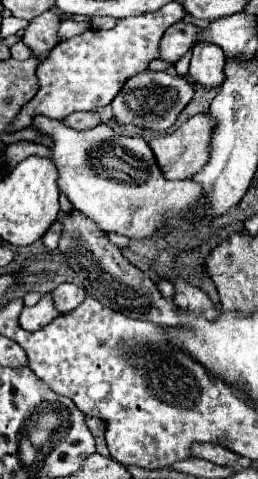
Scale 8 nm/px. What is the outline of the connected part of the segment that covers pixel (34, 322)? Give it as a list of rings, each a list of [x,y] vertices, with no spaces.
[[[43,295],[41,301],[35,307],[23,307],[21,315],[19,315],[19,327],[25,331],[37,331],[41,327],[45,327],[47,323],[51,323],[55,317],[59,315],[59,311],[55,309],[51,295]]]

